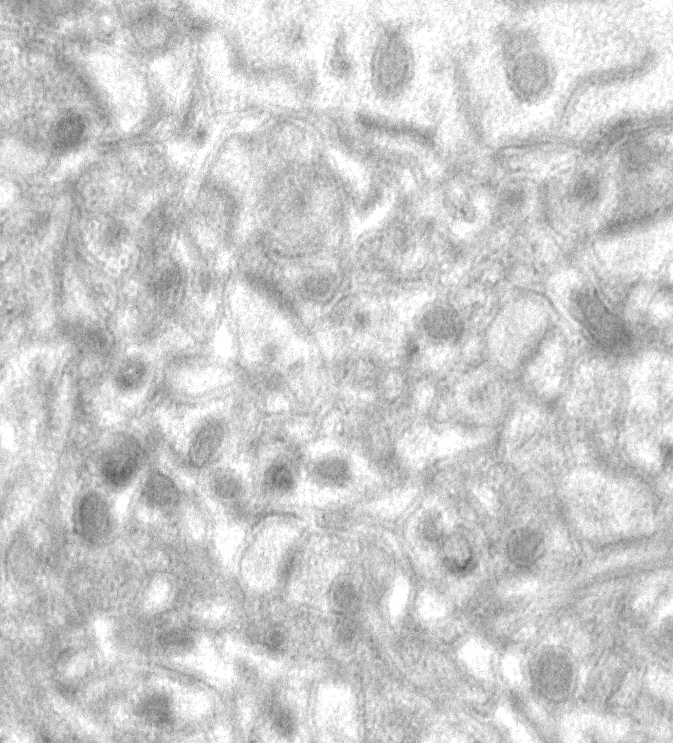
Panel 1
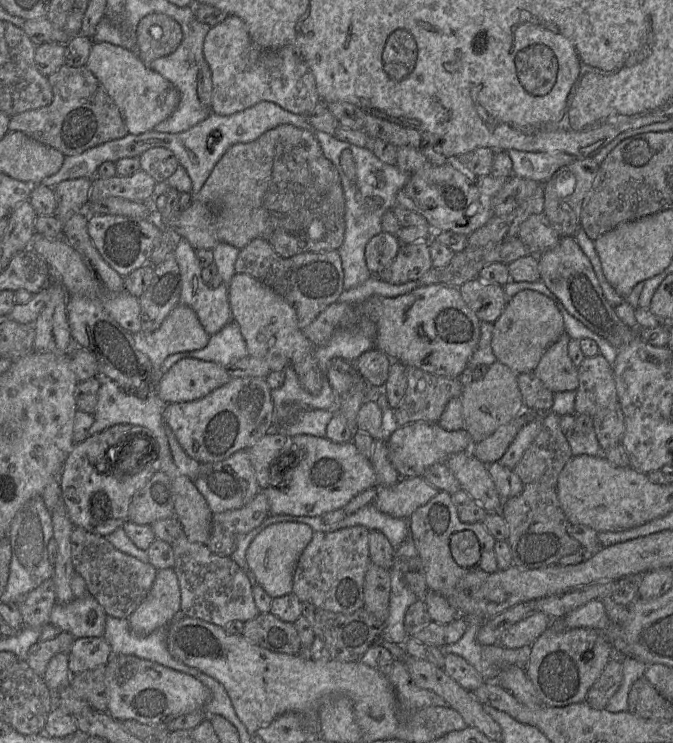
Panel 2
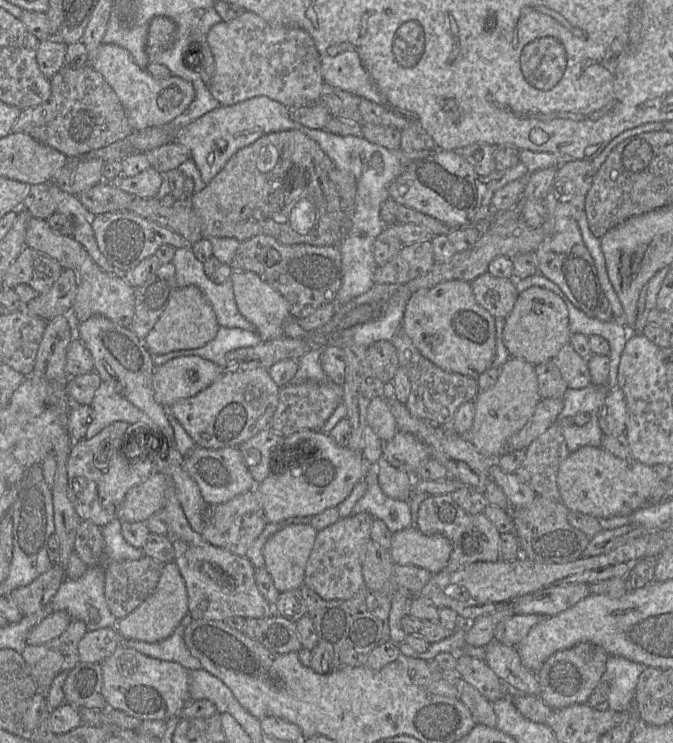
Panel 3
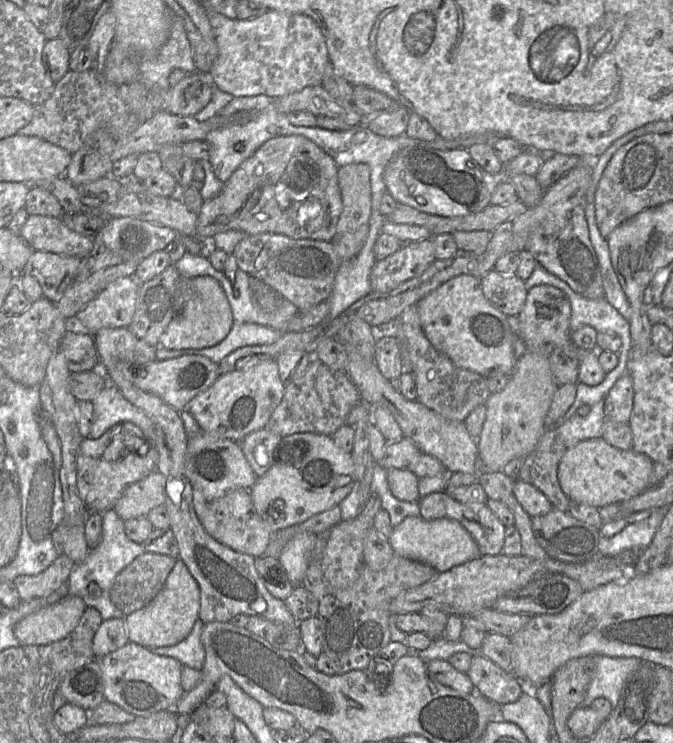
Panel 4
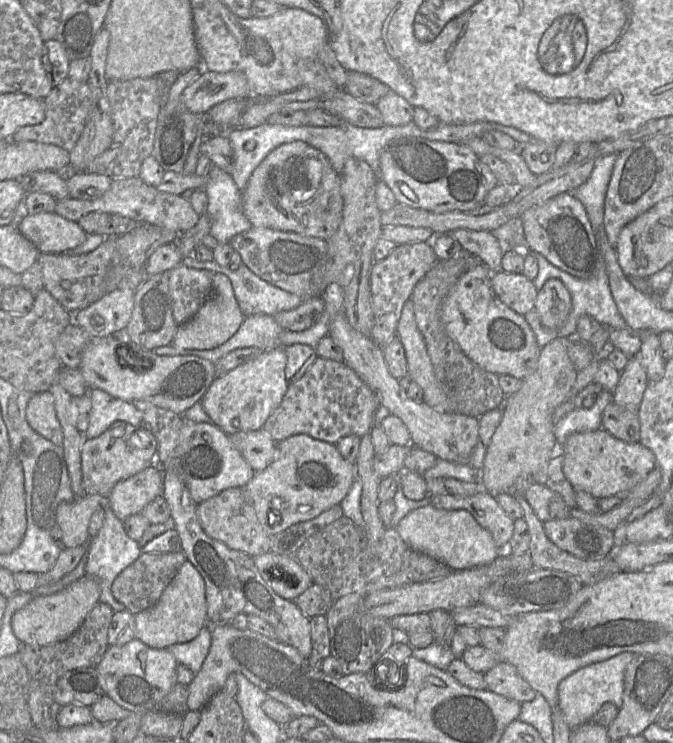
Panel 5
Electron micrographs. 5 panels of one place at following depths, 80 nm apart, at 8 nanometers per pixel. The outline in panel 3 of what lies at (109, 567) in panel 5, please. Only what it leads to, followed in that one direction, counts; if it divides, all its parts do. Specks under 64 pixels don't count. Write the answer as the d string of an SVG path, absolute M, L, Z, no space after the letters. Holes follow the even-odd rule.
M117 517L102 527L108 561L139 560L145 556L142 548L129 544L122 534L122 521ZM101 565L88 567L77 580L66 578L52 599L52 612L65 611L72 620L83 621L88 632L101 628L116 628L119 620L111 613L105 595L105 571ZM95 607L100 620L91 623L88 612Z

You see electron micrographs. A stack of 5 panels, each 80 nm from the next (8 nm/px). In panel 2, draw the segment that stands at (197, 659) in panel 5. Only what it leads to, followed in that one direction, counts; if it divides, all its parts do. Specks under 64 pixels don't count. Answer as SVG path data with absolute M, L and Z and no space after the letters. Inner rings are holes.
M107 616L103 637L110 644L113 655L132 655L150 660L189 674L195 678L200 671L174 658L167 648L167 628L160 628L148 635L133 632L127 618Z

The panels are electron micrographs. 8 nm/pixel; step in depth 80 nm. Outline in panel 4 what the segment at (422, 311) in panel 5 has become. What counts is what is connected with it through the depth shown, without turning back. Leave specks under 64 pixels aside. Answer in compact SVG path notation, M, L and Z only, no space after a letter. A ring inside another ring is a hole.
M410 305L400 315L401 329L406 340L406 349L411 362L417 397L430 410L452 421L464 421L468 414L484 405L491 391L487 379L470 370L456 366L446 355L438 352L426 338L417 311L417 305Z

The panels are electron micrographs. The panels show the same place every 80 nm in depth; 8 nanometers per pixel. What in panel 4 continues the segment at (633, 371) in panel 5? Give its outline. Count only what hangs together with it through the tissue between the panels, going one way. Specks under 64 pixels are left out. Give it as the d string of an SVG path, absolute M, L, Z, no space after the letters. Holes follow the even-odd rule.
M623 374L604 399L604 415L614 422L628 423L634 400L632 378Z

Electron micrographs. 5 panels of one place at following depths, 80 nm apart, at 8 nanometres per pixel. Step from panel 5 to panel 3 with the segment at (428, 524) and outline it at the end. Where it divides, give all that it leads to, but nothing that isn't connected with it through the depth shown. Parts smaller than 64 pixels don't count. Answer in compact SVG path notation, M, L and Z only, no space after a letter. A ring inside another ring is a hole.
M410 526L393 533L390 553L394 565L414 565L437 574L446 567L452 549L447 537L426 535Z

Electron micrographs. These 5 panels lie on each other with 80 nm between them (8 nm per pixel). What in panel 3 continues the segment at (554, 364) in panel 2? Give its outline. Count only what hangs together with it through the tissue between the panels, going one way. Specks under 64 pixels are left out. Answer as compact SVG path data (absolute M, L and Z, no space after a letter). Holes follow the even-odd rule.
M567 342L553 357L562 378L570 389L582 389L591 384L587 361L580 357Z

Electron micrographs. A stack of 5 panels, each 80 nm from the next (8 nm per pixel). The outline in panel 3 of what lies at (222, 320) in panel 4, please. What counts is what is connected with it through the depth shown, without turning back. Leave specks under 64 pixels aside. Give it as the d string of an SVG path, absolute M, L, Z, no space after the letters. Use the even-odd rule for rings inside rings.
M195 285L179 287L173 294L168 308L144 338L144 343L153 355L172 351L201 348L217 335L220 326L210 303Z

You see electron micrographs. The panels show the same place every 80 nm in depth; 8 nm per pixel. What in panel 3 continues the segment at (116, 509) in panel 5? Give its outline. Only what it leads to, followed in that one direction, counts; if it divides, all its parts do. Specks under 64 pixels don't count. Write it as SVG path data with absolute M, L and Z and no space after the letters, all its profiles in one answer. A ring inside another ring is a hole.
M157 472L146 481L132 487L118 511L118 518L128 522L146 522L154 513L164 509L168 479Z

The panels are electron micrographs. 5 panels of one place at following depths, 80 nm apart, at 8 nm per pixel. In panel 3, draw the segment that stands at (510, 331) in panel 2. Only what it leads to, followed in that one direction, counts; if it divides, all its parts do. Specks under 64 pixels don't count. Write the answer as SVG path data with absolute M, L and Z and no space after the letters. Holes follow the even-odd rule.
M530 287L521 292L509 315L504 320L495 321L496 337L510 356L522 358L535 366L555 357L571 336L566 303L559 295L541 287Z

